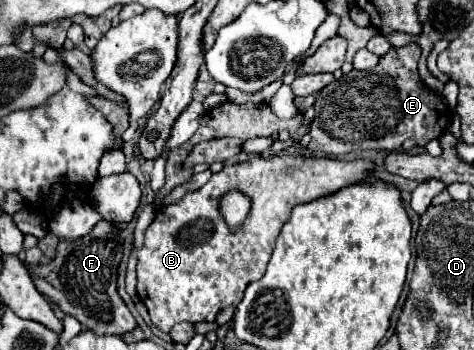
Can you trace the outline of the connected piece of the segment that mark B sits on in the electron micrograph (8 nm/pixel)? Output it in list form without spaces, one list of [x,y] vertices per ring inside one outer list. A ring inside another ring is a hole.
[[[254,156],[246,162],[238,164],[226,164],[218,174],[212,174],[212,178],[198,190],[184,194],[184,198],[176,204],[162,206],[156,212],[154,222],[144,232],[144,244],[138,250],[138,296],[146,304],[148,314],[154,318],[154,326],[158,326],[162,332],[170,332],[170,328],[178,322],[214,322],[216,314],[226,306],[240,304],[244,290],[250,282],[260,280],[266,272],[266,264],[270,260],[270,254],[274,250],[276,238],[290,218],[290,212],[296,204],[306,204],[322,196],[330,196],[346,186],[352,186],[356,182],[366,182],[368,174],[372,172],[374,164],[368,160],[332,160],[332,158],[312,158],[312,156],[276,156],[276,158],[262,158]],[[230,190],[242,190],[246,196],[250,196],[252,208],[250,216],[246,218],[244,228],[238,228],[238,232],[232,232],[228,224],[224,222],[224,216],[220,212],[220,200]]]

